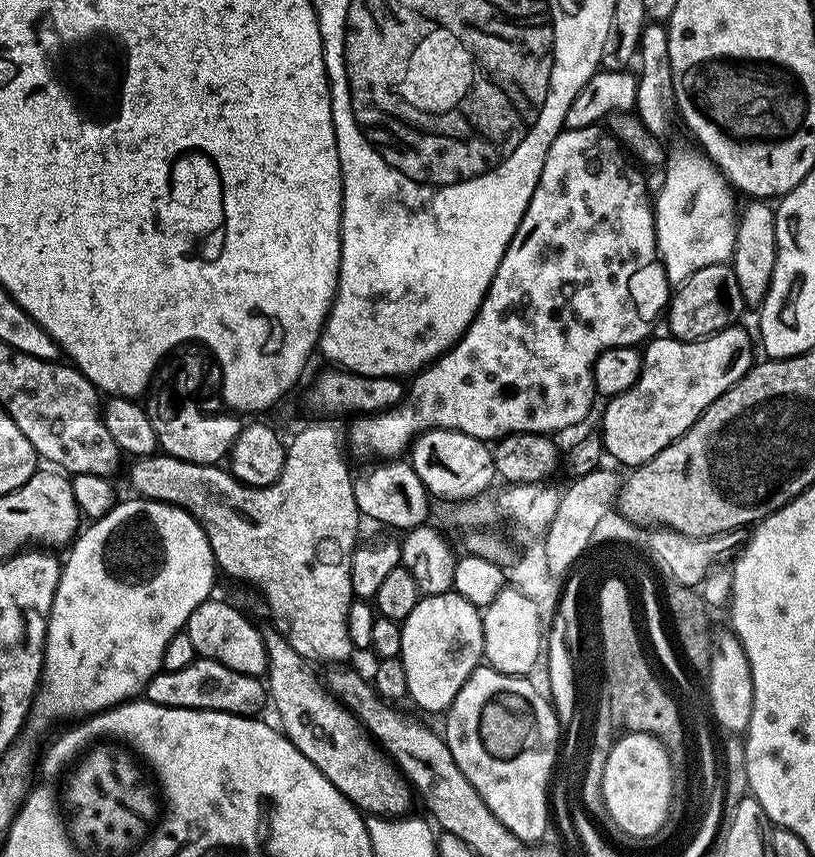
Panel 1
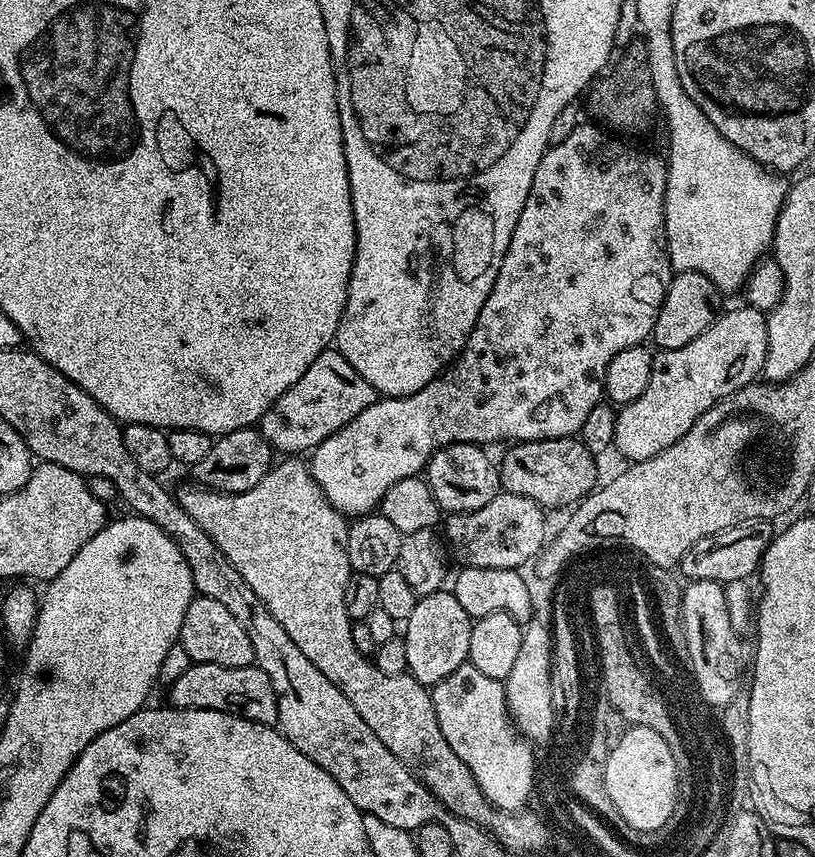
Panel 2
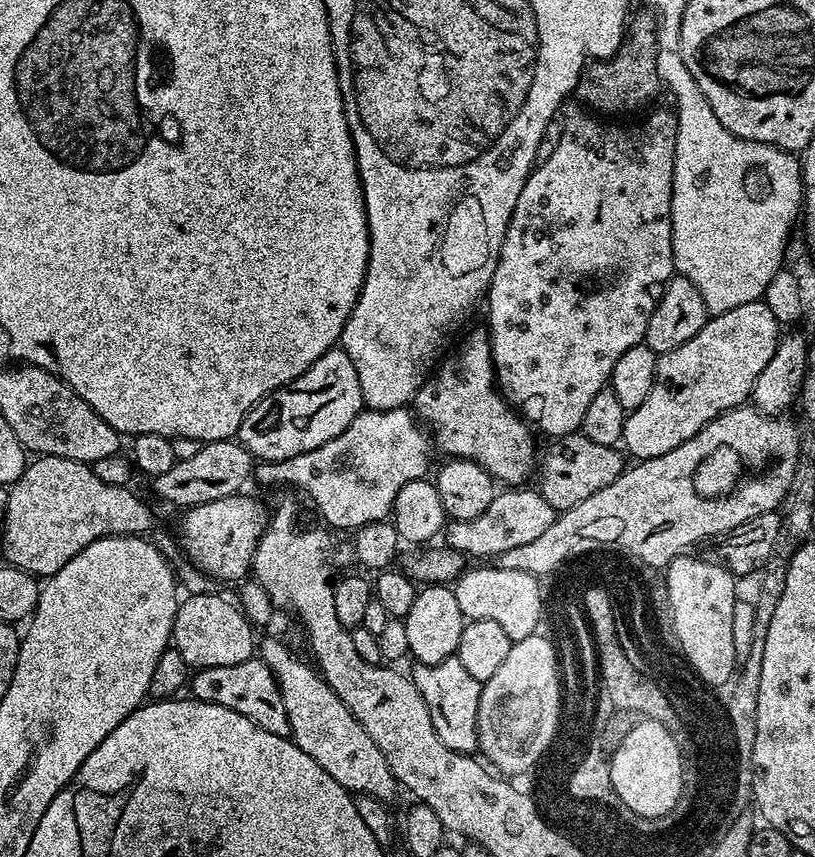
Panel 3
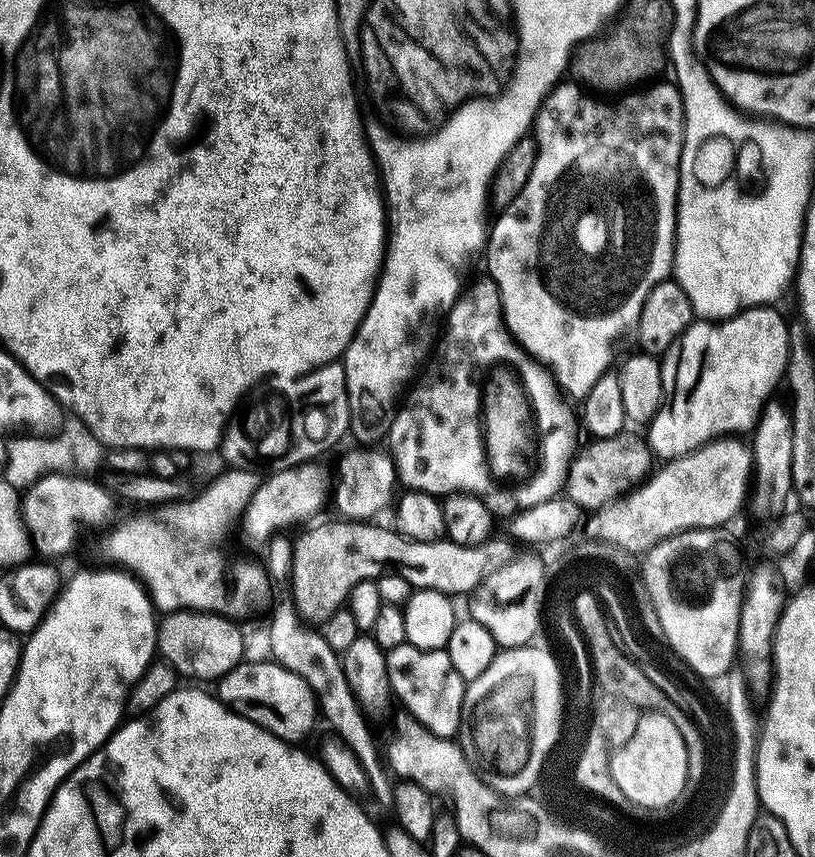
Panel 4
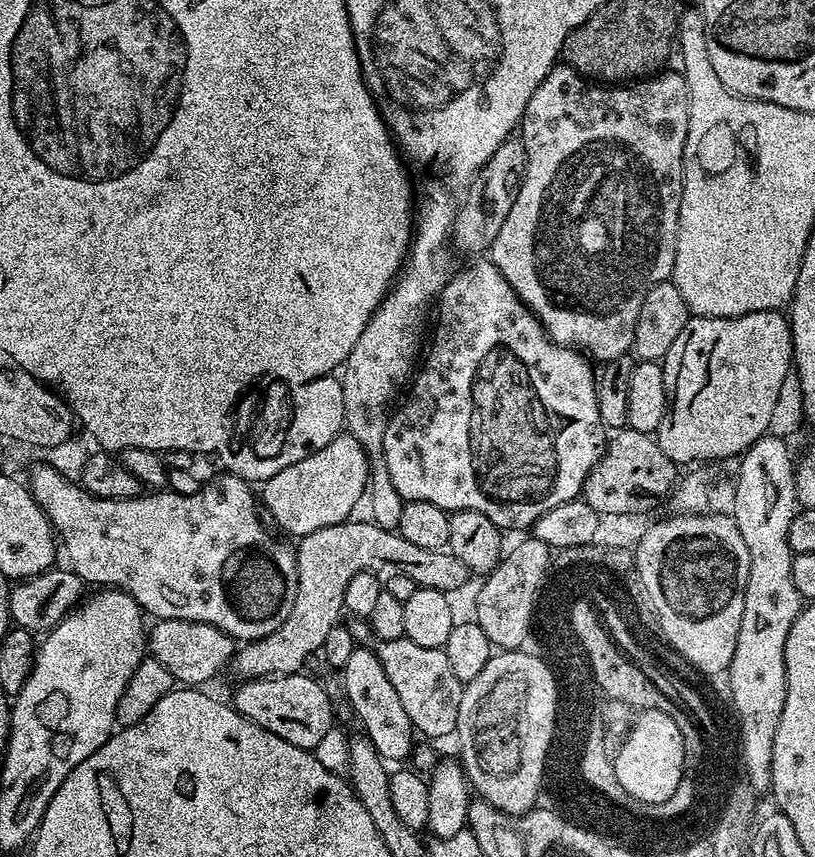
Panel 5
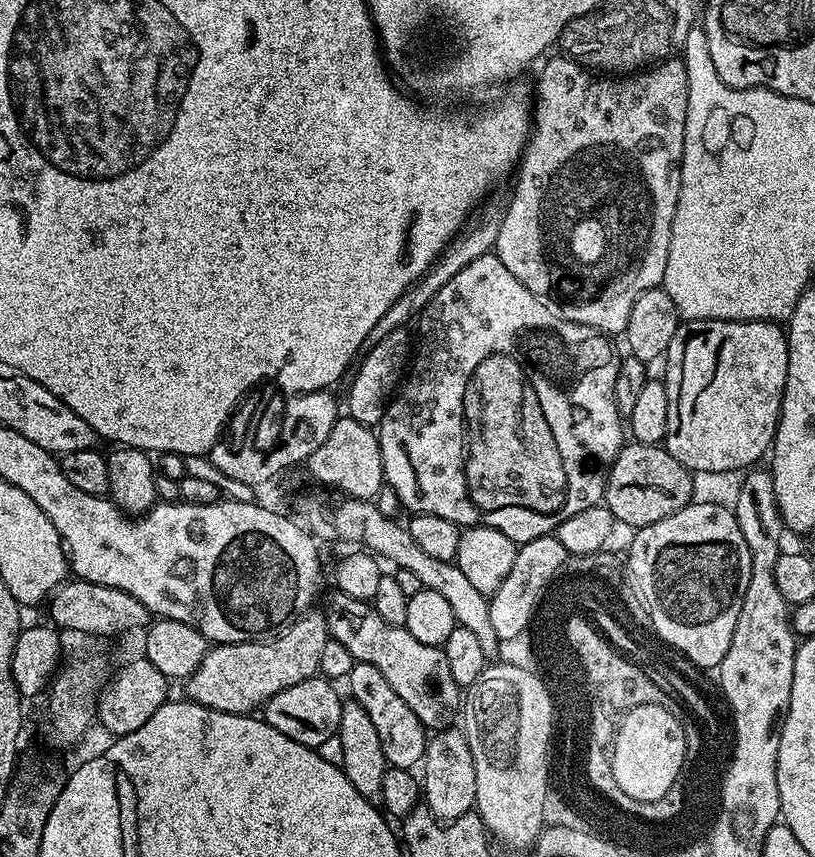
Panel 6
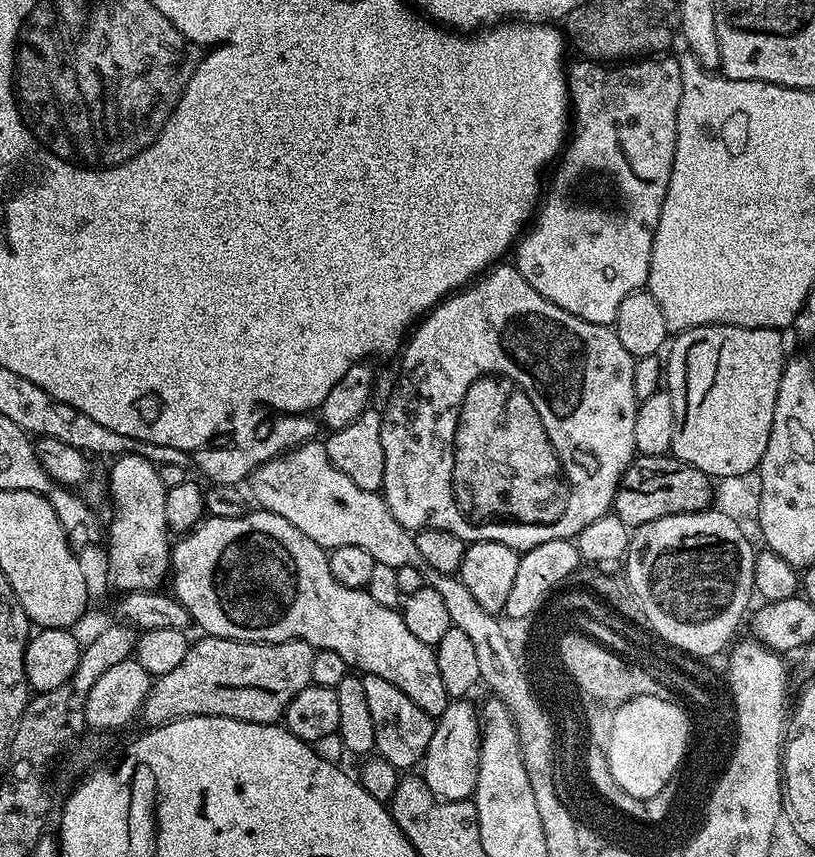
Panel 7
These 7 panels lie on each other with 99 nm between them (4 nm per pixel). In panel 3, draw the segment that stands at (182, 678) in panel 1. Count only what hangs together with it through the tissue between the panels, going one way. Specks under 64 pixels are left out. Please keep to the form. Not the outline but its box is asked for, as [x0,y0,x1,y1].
[190,658,292,737]

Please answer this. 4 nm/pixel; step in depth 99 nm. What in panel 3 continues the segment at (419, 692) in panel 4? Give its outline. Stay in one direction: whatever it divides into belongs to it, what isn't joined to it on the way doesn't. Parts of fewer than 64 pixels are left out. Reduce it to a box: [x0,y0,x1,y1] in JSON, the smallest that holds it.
[410,659,481,754]

